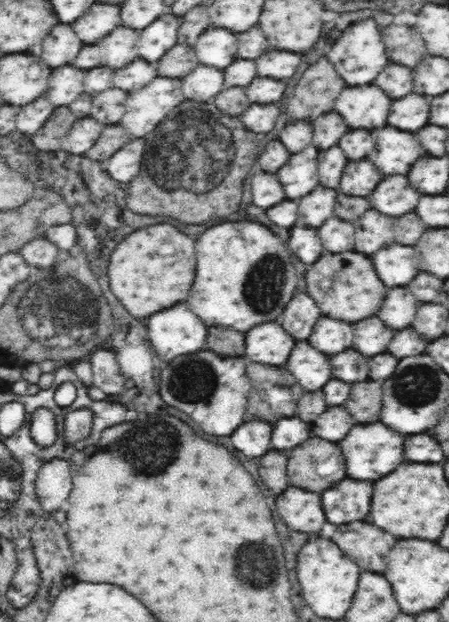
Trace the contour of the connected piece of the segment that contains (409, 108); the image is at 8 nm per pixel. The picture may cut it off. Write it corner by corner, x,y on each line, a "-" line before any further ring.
408,94
406,98
392,102
392,108
388,114
388,124
396,126
400,130
414,132
428,124
428,114
430,114
428,100
420,94

